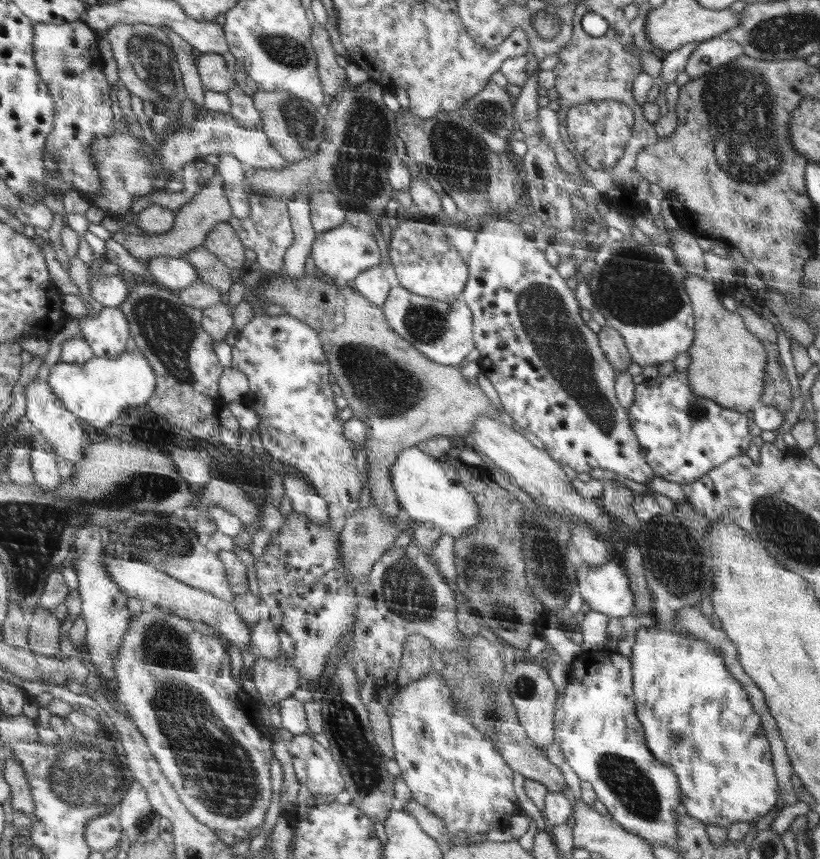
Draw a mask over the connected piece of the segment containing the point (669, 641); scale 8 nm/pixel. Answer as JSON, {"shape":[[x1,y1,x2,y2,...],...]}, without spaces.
{"shape":[[654,627,640,628,634,634,634,637,635,641,631,655,628,657,631,662,636,714,645,730,645,741,650,752,658,760,662,760,677,771,678,780,681,782,682,787,682,804,686,807,687,814,706,825,712,824,728,828,737,822,756,822,766,812,772,812,770,808,776,808,774,804,776,804,776,798,778,798,778,792,776,792,778,788,776,788,775,768,772,766,771,746,766,738,760,715,754,712,750,703,749,694,741,686,737,678,734,678,732,672,726,668,719,648,710,646,707,642,687,634,681,634,678,631,666,632,666,630,657,630]]}

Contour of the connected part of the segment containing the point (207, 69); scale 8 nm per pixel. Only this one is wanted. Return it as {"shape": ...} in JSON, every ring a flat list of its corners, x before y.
{"shape":[[203,53,197,66,207,90,228,93,238,85,226,57,220,53]]}

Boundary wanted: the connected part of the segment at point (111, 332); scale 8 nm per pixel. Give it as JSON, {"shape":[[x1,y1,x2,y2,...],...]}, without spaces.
{"shape":[[103,307,99,316,82,317,80,328,100,358,120,358,132,337,129,318,120,307]]}

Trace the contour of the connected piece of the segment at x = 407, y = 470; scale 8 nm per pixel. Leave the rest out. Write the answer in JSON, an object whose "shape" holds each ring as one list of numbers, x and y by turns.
{"shape":[[411,446,397,454,397,462,390,469,390,478,401,510,417,522,438,526,442,535,464,537,468,528,480,522,477,501,465,489,457,471,452,470,442,460,427,455,418,446]]}

